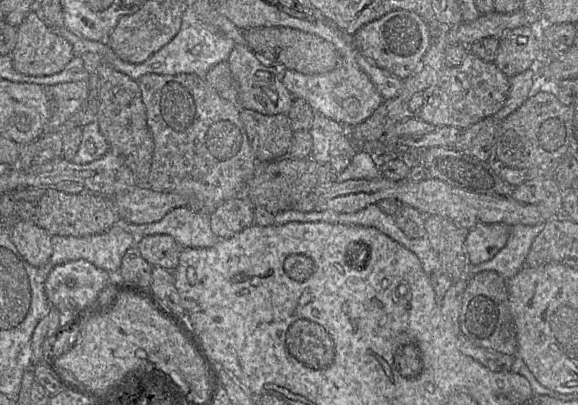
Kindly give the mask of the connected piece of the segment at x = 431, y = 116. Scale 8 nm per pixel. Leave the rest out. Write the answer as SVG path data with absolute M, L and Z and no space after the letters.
M468 52L460 65L456 67L443 67L440 70L437 83L422 104L417 118L436 127L466 129L484 118L493 116L500 110L507 99L509 89L509 78L494 63L485 62Z

